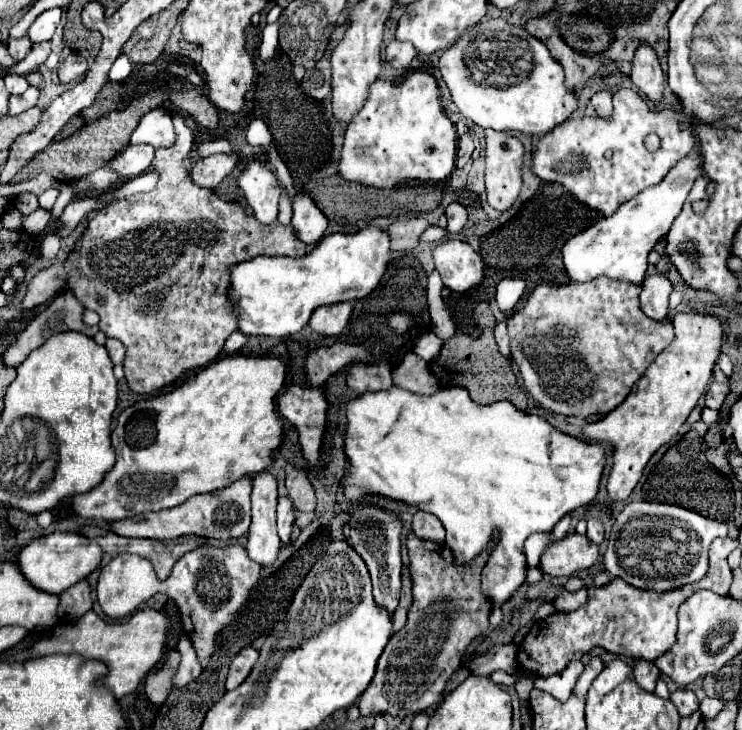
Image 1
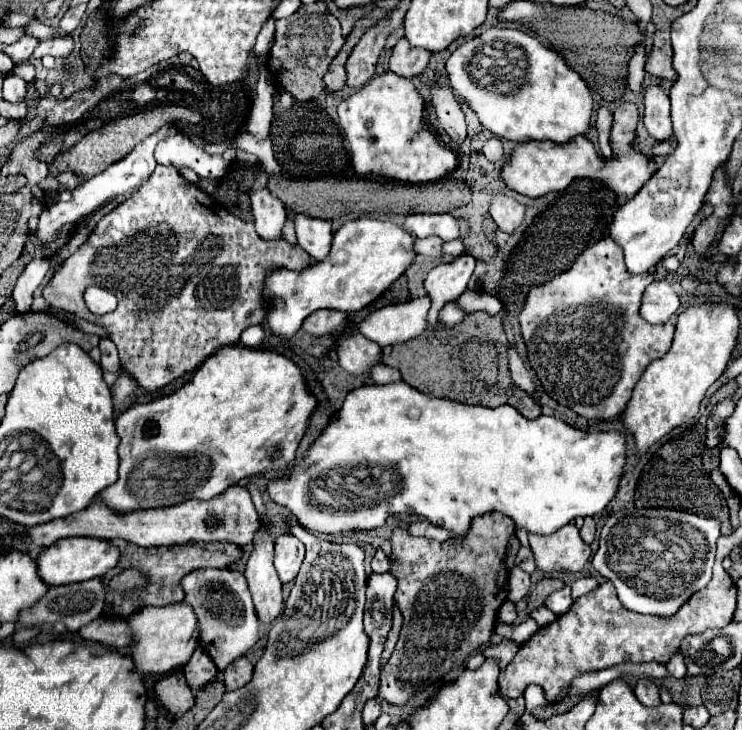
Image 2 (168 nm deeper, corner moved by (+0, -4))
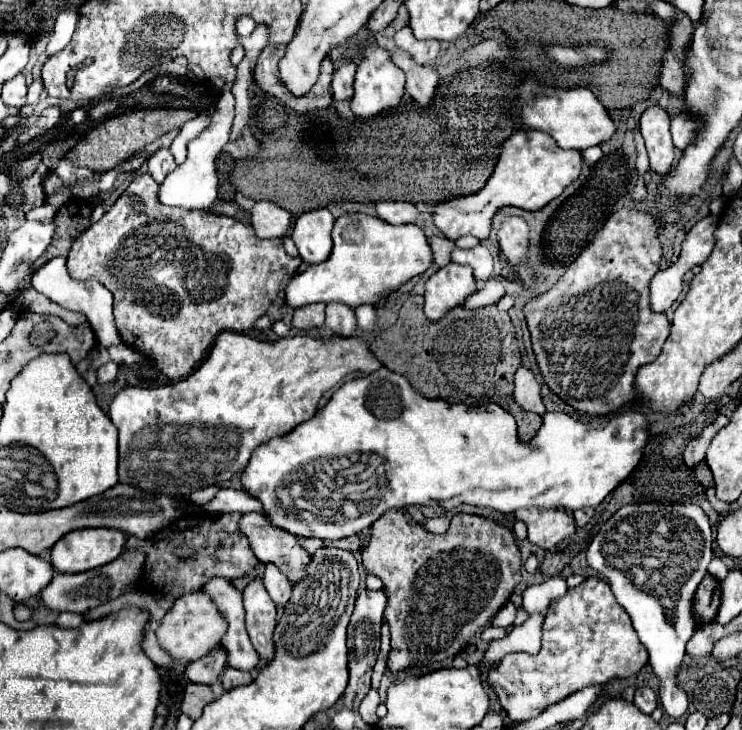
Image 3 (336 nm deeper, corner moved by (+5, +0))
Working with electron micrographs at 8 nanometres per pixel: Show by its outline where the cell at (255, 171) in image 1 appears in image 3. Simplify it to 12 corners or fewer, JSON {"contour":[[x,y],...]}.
{"contour":[[255,202],[251,224],[259,238],[281,238],[291,212]]}

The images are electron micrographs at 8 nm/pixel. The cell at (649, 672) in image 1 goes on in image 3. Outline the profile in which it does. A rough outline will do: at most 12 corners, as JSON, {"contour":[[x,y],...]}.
{"contour":[[637,688],[633,702],[641,712],[657,708],[651,688]]}

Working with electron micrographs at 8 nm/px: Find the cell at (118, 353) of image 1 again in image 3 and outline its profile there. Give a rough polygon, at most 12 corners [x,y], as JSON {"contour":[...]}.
{"contour":[[107,362],[97,370],[101,384],[115,380],[117,364]]}

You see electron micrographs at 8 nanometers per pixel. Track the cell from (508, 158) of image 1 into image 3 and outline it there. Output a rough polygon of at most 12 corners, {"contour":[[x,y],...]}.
{"contour":[[521,216],[501,222],[497,240],[509,264],[525,262],[529,228]]}

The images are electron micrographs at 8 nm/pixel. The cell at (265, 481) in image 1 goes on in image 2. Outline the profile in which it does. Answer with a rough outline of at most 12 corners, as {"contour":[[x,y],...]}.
{"contour":[[256,534],[246,580],[260,622],[282,612],[282,584],[272,566],[274,542]]}

